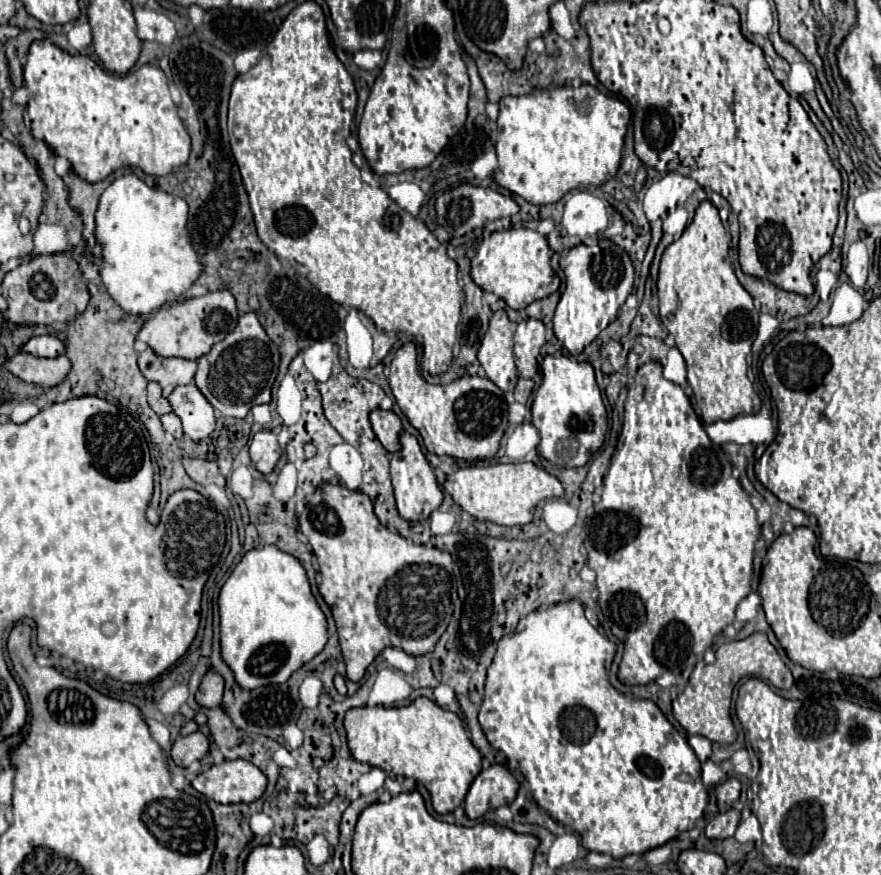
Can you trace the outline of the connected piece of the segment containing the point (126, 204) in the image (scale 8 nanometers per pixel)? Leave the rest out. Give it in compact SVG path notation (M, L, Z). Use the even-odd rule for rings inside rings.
M133 173L117 177L101 195L95 235L103 247L103 285L131 315L147 315L155 307L177 301L201 273L201 263L187 237L187 203L181 197L147 187Z

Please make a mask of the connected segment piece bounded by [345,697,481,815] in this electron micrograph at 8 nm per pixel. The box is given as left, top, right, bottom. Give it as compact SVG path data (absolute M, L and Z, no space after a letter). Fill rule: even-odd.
M427 697L405 707L355 707L345 715L349 751L357 761L379 767L397 777L421 781L439 815L461 805L471 781L481 771L481 753L469 741L461 719Z

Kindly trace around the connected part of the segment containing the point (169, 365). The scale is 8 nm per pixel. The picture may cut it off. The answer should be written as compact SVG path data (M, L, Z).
M145 349L139 355L139 369L147 381L155 381L163 387L163 395L169 397L175 387L187 385L197 369L197 361L189 359L165 359L153 353L153 349Z

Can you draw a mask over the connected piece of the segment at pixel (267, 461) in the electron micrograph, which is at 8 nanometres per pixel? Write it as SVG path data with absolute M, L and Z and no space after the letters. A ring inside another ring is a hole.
M259 431L253 435L249 443L249 455L257 471L263 475L269 475L277 461L281 459L281 447L277 441L277 435L273 431Z

